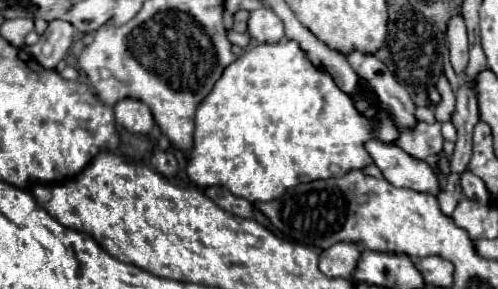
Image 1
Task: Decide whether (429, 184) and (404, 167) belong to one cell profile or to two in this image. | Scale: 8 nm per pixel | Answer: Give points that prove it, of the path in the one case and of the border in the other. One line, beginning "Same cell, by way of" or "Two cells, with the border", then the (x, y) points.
Same cell, by way of (417, 175)

